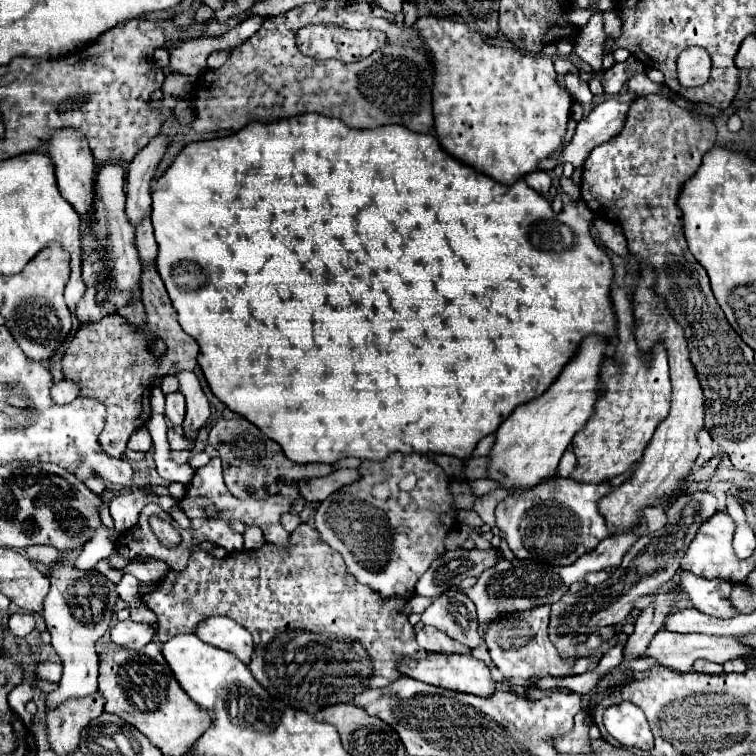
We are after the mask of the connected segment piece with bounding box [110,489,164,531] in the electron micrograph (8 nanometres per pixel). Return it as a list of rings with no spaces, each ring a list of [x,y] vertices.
[[[146,489],[128,491],[122,495],[116,495],[110,501],[110,513],[114,519],[116,531],[126,531],[138,521],[138,513],[146,503],[164,503],[164,497],[158,497],[156,493],[148,493]]]

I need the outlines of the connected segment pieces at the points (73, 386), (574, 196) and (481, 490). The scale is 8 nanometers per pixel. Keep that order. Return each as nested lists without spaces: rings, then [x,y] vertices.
[[[64,377],[60,383],[52,387],[52,399],[56,403],[72,403],[78,395],[80,395],[80,385],[68,377]]]
[[[561,176],[560,178],[561,190],[570,196],[572,201],[576,201],[581,198],[580,188],[572,182],[570,178]]]
[[[478,479],[478,481],[472,481],[472,483],[470,483],[470,487],[472,487],[472,491],[474,491],[474,495],[478,495],[478,497],[482,497],[482,495],[486,495],[486,493],[490,493],[492,489],[496,489],[498,485],[496,485],[494,481],[490,481],[490,479]]]

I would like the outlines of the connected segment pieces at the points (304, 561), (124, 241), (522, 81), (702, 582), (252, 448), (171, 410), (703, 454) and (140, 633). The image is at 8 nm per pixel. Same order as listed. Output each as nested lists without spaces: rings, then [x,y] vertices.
[[[302,523],[294,529],[292,537],[290,537],[292,545],[290,549],[276,549],[276,545],[272,543],[264,543],[260,549],[254,549],[254,551],[238,551],[238,553],[228,553],[226,557],[222,559],[216,559],[212,557],[208,551],[194,551],[190,555],[190,563],[184,571],[168,571],[168,575],[164,577],[162,585],[158,585],[156,591],[148,593],[142,597],[142,601],[158,615],[158,637],[162,643],[166,643],[168,639],[172,639],[174,635],[180,635],[180,633],[192,633],[196,629],[196,625],[200,625],[204,619],[208,617],[214,617],[214,615],[226,615],[230,619],[234,619],[236,623],[240,623],[244,629],[250,631],[252,639],[254,639],[254,655],[252,655],[252,661],[250,661],[250,671],[252,675],[256,677],[256,681],[260,685],[264,685],[264,689],[276,697],[278,701],[284,701],[288,707],[294,707],[298,711],[306,711],[310,715],[318,713],[322,707],[328,707],[328,705],[334,705],[334,703],[346,703],[350,701],[356,693],[364,691],[364,689],[370,689],[370,687],[386,687],[390,685],[392,681],[396,681],[400,677],[400,673],[396,671],[396,663],[404,657],[426,657],[426,651],[416,643],[416,633],[414,633],[414,627],[410,625],[408,621],[408,615],[402,611],[404,605],[410,601],[410,597],[390,597],[390,599],[382,599],[378,597],[378,593],[374,589],[370,589],[368,585],[362,585],[362,583],[356,583],[356,585],[346,585],[344,583],[344,577],[348,575],[348,569],[344,565],[344,559],[340,557],[338,551],[334,551],[330,545],[326,545],[314,527]]]
[[[104,165],[96,179],[96,199],[94,213],[82,219],[82,279],[86,285],[84,299],[76,305],[76,321],[88,323],[98,321],[110,313],[116,313],[126,305],[132,293],[140,287],[140,257],[134,241],[134,229],[124,211],[124,171],[118,165]]]
[[[424,15],[418,17],[418,21],[414,23],[416,27],[416,33],[420,35],[420,39],[424,41],[424,49],[434,65],[434,95],[432,95],[432,109],[434,109],[434,131],[436,131],[436,137],[442,145],[442,149],[452,155],[454,159],[474,167],[476,171],[496,179],[498,183],[504,183],[504,185],[512,185],[514,181],[518,181],[520,177],[532,173],[538,169],[538,163],[546,157],[552,157],[564,143],[564,135],[566,135],[566,123],[568,123],[568,117],[570,117],[570,105],[572,105],[572,95],[558,85],[556,81],[556,71],[554,71],[554,65],[552,65],[552,59],[546,57],[546,55],[524,55],[520,53],[518,49],[510,49],[510,47],[496,47],[496,45],[488,45],[482,35],[474,29],[470,29],[468,25],[461,19],[450,17],[438,17],[433,15]]]
[[[680,571],[680,587],[692,599],[696,609],[714,617],[732,617],[736,609],[730,603],[730,593],[734,589],[732,581],[718,581],[718,579],[704,579],[696,577],[694,573]]]
[[[244,417],[220,419],[210,429],[208,443],[220,453],[222,467],[224,467],[224,481],[226,481],[230,493],[238,499],[248,499],[248,497],[264,499],[264,497],[276,495],[280,491],[280,483],[284,483],[284,481],[300,481],[300,479],[324,477],[324,475],[332,473],[332,465],[292,463],[282,453],[282,449],[276,441],[270,441],[256,425],[252,425]]]
[[[168,393],[166,395],[166,417],[174,423],[174,425],[182,425],[186,415],[186,401],[182,393]]]
[[[702,429],[700,431],[700,435],[698,435],[698,443],[700,443],[700,455],[698,455],[698,459],[696,459],[696,467],[702,467],[706,461],[710,461],[714,455],[712,455],[712,437],[710,437],[710,433],[706,431],[706,429]]]
[[[122,621],[118,623],[112,631],[110,637],[116,645],[126,647],[126,649],[140,649],[144,645],[148,645],[154,637],[154,629],[152,625],[146,623],[134,623],[134,621]]]

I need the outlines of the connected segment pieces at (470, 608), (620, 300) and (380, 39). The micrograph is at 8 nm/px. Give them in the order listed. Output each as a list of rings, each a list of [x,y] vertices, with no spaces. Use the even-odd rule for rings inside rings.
[[[456,589],[442,593],[422,613],[422,625],[432,625],[444,631],[448,637],[456,639],[468,649],[474,649],[482,643],[482,637],[478,635],[476,607],[464,593]]]
[[[612,287],[612,301],[618,317],[620,343],[616,343],[612,357],[606,357],[600,367],[598,403],[594,405],[592,417],[572,439],[576,471],[570,473],[570,479],[580,483],[610,481],[628,471],[642,457],[654,429],[668,417],[670,411],[670,377],[664,347],[656,345],[652,349],[652,363],[646,367],[634,341],[634,315],[626,291]]]
[[[306,25],[296,33],[302,53],[314,59],[360,61],[386,45],[386,33],[376,29],[352,31],[338,25]]]

